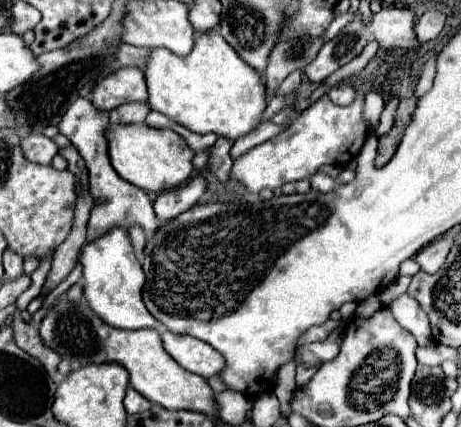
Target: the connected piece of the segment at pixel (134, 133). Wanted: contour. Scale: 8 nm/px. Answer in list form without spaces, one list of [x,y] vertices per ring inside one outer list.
[[[145,123],[139,125],[109,125],[107,129],[109,139],[109,157],[113,163],[113,169],[133,183],[135,187],[147,191],[147,193],[163,193],[167,189],[175,189],[187,179],[193,177],[193,157],[195,153],[185,143],[181,135],[169,129],[155,129]]]

